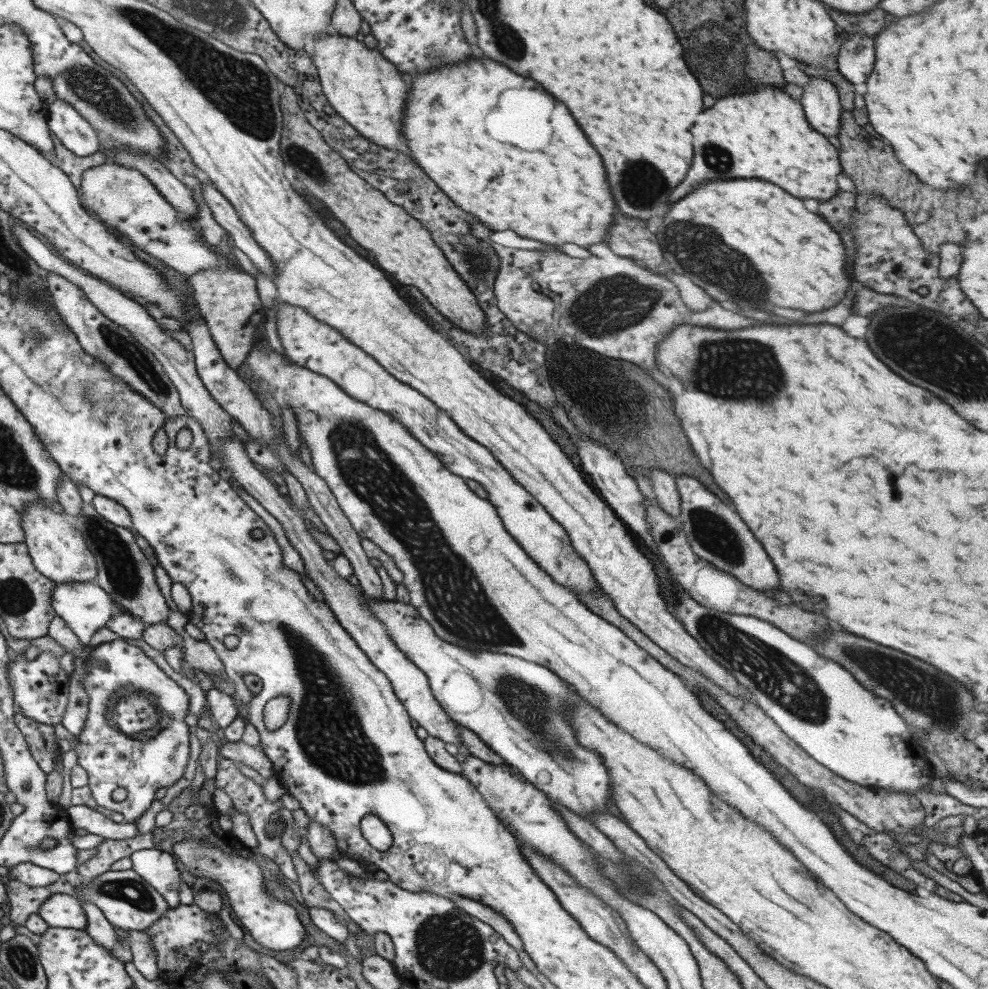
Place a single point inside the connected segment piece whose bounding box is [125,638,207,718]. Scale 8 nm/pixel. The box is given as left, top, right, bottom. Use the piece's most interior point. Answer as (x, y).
(195, 696)

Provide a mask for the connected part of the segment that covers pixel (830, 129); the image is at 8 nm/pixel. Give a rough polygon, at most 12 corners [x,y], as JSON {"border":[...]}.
{"border":[[809,76],[801,106],[825,136],[839,132],[841,104],[835,86]]}

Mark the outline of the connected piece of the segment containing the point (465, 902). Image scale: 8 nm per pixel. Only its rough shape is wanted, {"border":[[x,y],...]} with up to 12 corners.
{"border":[[453,894],[449,900],[489,924],[509,946],[523,950],[519,936],[501,914],[479,900]]}

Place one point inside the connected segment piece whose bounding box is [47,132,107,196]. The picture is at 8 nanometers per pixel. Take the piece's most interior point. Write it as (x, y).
(73, 166)

